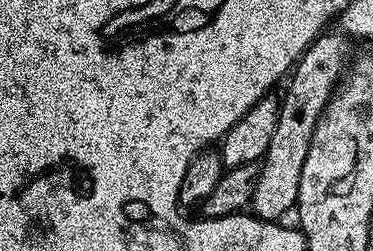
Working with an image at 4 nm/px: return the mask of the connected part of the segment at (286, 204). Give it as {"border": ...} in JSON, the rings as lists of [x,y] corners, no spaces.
{"border":[[[339,31],[330,32],[323,32],[322,36],[317,37],[306,48],[306,54],[299,59],[289,74],[290,86],[287,87],[286,94],[281,94],[278,122],[270,145],[266,148],[264,164],[261,166],[258,182],[254,188],[252,213],[262,221],[281,222],[282,216],[297,206],[300,173],[304,171],[304,159],[308,159],[312,135],[326,109],[326,104],[334,96],[335,89],[347,72],[348,62],[352,57],[351,38]]]}

